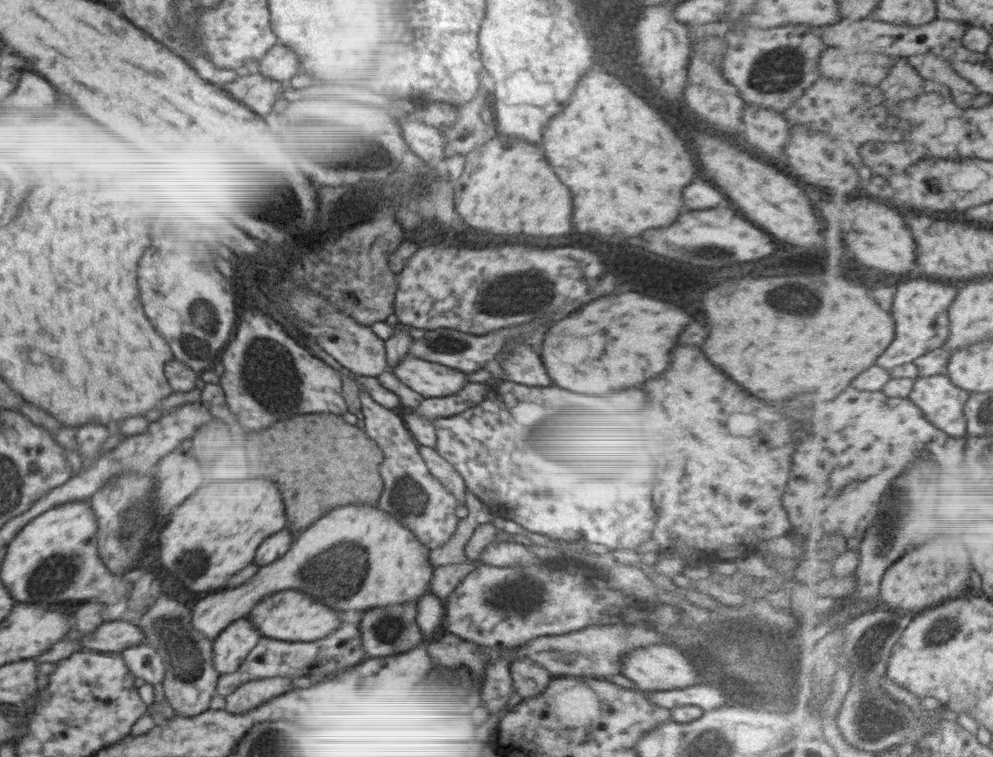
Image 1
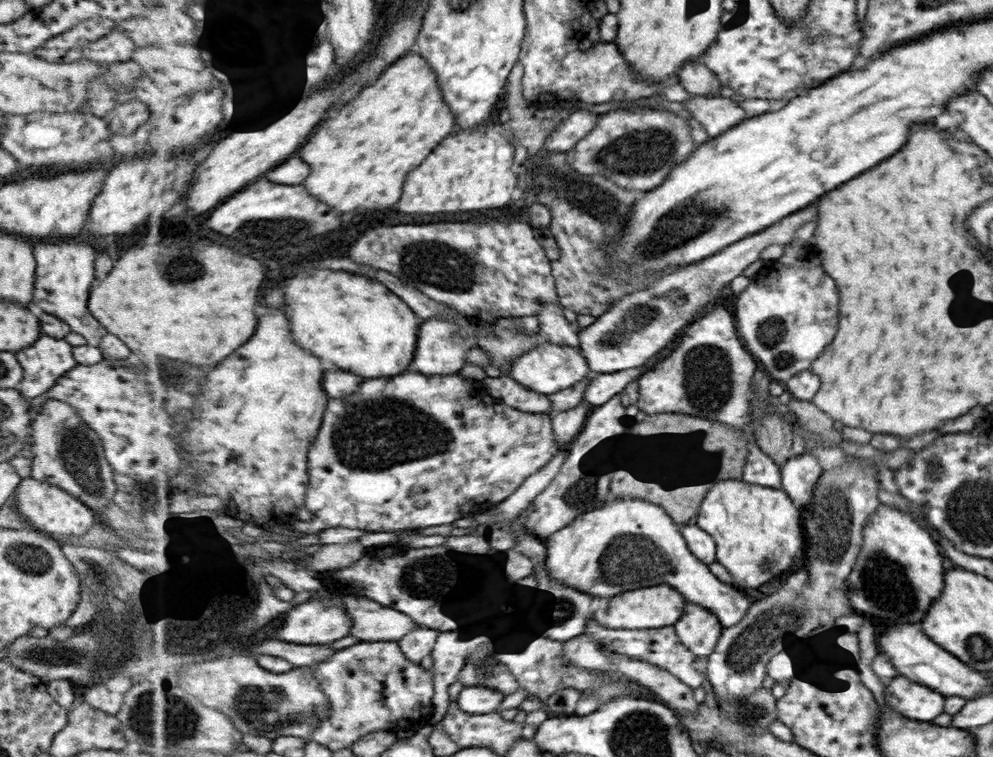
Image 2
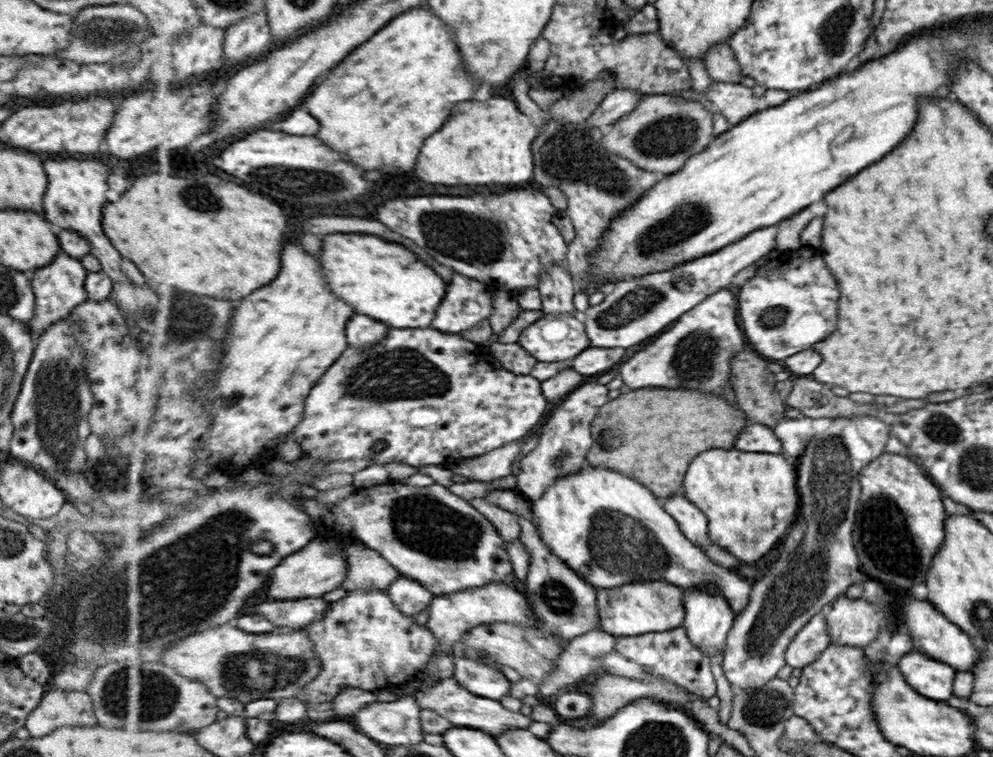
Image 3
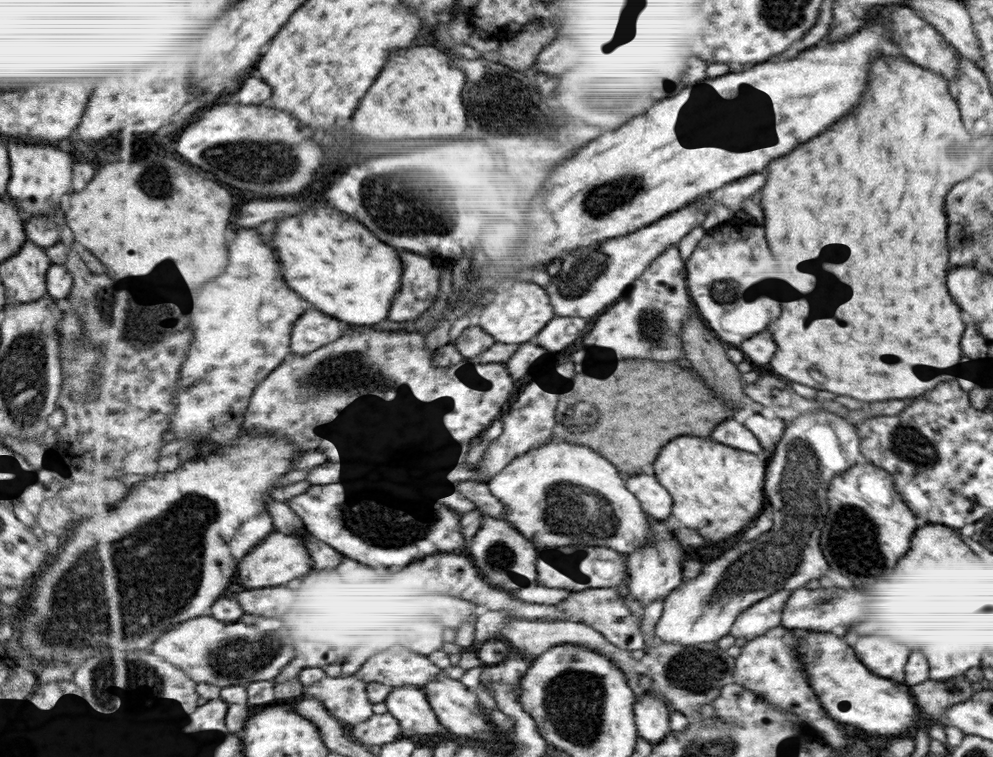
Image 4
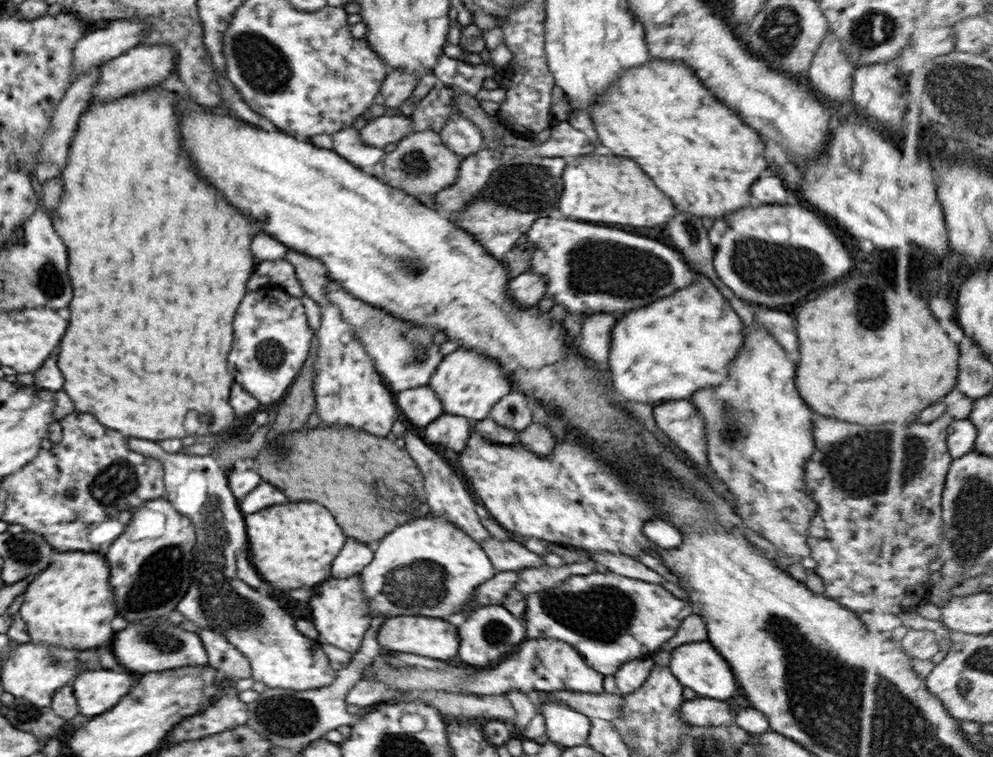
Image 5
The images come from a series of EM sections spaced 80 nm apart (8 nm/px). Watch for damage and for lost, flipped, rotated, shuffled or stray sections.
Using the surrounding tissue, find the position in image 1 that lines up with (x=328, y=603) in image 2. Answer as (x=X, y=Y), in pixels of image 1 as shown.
(x=631, y=636)

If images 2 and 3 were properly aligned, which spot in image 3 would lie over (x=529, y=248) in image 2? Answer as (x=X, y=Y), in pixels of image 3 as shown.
(x=550, y=228)

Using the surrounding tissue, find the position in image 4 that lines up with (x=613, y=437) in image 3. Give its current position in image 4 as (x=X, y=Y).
(x=580, y=418)

